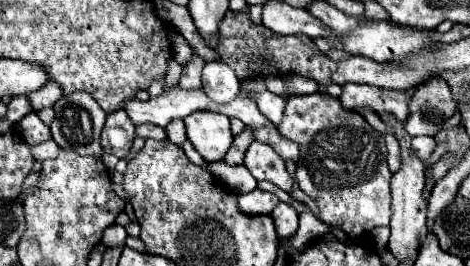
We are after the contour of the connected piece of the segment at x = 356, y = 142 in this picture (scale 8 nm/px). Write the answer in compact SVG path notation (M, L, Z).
M311 93L303 97L287 97L287 107L283 121L277 127L279 133L299 145L299 165L297 183L303 193L313 197L319 205L319 219L327 225L343 229L349 237L363 237L373 227L389 225L391 219L391 177L387 167L387 147L379 131L375 131L357 111L347 111L341 107L339 99L325 93Z

